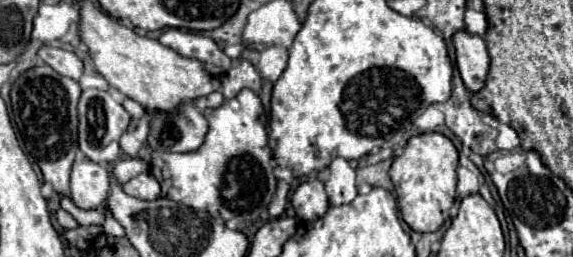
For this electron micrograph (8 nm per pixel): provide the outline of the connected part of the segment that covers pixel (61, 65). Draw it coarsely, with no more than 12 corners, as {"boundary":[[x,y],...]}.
{"boundary":[[43,45],[37,57],[79,81],[83,63],[71,51]]}

